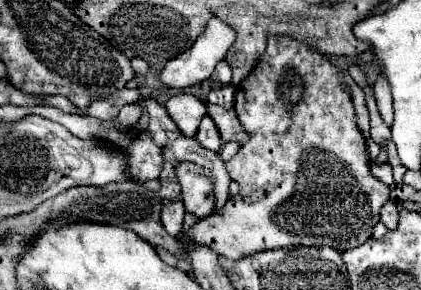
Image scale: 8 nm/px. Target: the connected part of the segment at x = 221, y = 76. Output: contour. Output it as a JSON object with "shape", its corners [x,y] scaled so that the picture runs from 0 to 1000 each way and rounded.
{"shape":[[[523,210],[518,224],[513,224],[513,238],[508,238],[508,259],[504,259],[504,272],[518,272],[527,290],[549,286],[551,245],[537,217],[537,210]]]}

